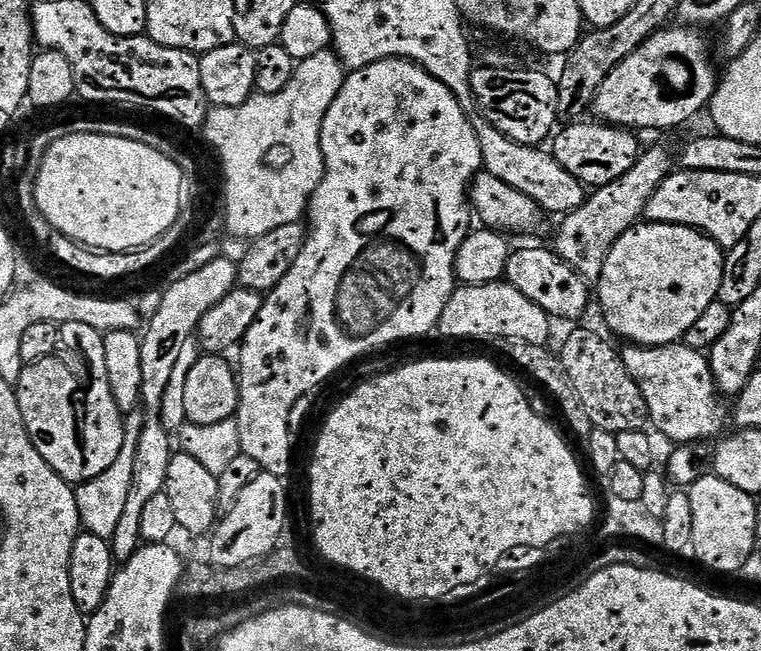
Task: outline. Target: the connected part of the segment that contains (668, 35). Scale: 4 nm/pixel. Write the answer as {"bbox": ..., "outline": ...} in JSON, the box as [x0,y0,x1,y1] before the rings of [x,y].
{"bbox":[594,26,718,130],"outline":[[[665,26],[656,32],[630,58],[610,70],[606,82],[596,95],[594,112],[605,124],[614,124],[618,128],[641,130],[640,128],[676,128],[687,122],[691,116],[707,109],[712,102],[718,83],[718,68],[712,65],[712,52],[708,49],[708,40],[696,26]]]}

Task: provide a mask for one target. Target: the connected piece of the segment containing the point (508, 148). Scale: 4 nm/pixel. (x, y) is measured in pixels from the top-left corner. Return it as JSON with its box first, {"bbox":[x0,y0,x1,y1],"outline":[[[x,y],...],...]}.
{"bbox":[475,118,585,214],"outline":[[[483,118],[477,119],[475,126],[478,146],[482,146],[483,171],[494,174],[494,178],[506,182],[506,186],[514,186],[514,190],[522,190],[522,194],[534,198],[536,205],[545,213],[567,214],[584,204],[585,185],[581,184],[578,178],[574,178],[574,174],[567,172],[553,158],[551,151],[540,146],[514,142],[510,137],[503,136],[494,125]]]}

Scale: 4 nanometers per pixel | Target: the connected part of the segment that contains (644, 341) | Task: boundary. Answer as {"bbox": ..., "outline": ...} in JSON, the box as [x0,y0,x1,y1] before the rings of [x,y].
{"bbox":[598,222,725,348],"outline":[[[641,222],[626,230],[614,242],[598,281],[600,308],[611,335],[645,348],[683,341],[702,310],[718,299],[725,259],[725,249],[696,228]]]}

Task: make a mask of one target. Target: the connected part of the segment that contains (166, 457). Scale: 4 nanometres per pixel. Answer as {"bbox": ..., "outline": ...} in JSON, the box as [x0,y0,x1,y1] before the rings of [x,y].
{"bbox":[110,254,238,562],"outline":[[[222,254],[214,262],[202,266],[202,270],[194,270],[194,274],[186,274],[186,278],[175,278],[171,283],[172,285],[165,292],[161,291],[159,293],[160,304],[158,307],[151,309],[150,315],[152,317],[149,320],[147,317],[146,327],[140,336],[140,345],[142,346],[142,394],[140,395],[140,404],[142,408],[145,408],[143,411],[147,415],[144,416],[144,428],[138,438],[138,450],[134,450],[134,478],[130,478],[130,494],[126,494],[126,510],[122,510],[122,522],[118,526],[118,530],[114,530],[110,541],[112,555],[120,562],[130,559],[135,554],[136,549],[141,547],[142,510],[149,504],[150,498],[154,498],[154,494],[164,490],[166,478],[170,474],[170,462],[174,455],[172,436],[168,433],[167,426],[156,417],[160,411],[163,413],[166,408],[164,395],[166,394],[166,386],[170,386],[170,373],[178,362],[178,354],[182,351],[182,346],[186,346],[186,342],[197,335],[200,320],[206,314],[206,310],[214,310],[214,306],[218,306],[218,302],[222,302],[222,298],[226,298],[226,294],[230,294],[238,286],[238,264],[235,259],[227,260],[227,255]]]}

